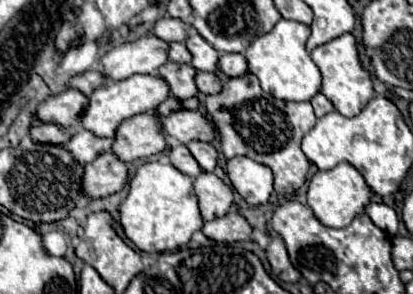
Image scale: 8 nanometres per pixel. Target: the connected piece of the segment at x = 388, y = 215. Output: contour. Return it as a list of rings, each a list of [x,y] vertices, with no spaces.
[[[371,202],[365,210],[369,214],[369,218],[375,222],[375,226],[379,226],[383,232],[387,232],[389,236],[395,236],[397,234],[397,214],[393,208],[389,208],[387,204],[377,204],[377,202]]]

